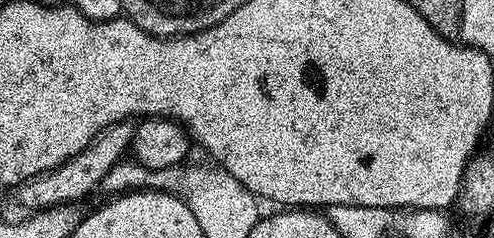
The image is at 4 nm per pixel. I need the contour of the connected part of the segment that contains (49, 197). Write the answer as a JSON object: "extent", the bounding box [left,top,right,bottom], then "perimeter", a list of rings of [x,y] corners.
{"extent":[16,123,133,211],"perimeter":[[[119,123],[110,126],[103,133],[99,133],[98,138],[84,151],[80,151],[72,159],[68,159],[58,169],[53,169],[50,173],[41,173],[38,177],[17,186],[16,193],[18,193],[19,203],[26,208],[26,211],[37,211],[51,209],[53,205],[83,202],[84,197],[97,190],[100,179],[104,179],[104,175],[108,175],[108,171],[112,171],[112,167],[118,161],[123,160],[133,137],[133,124]]]}

